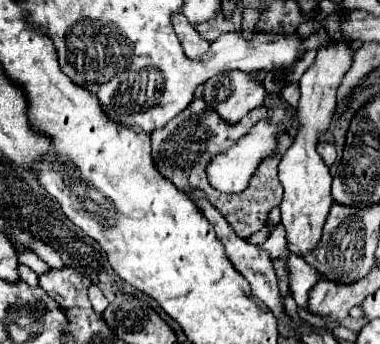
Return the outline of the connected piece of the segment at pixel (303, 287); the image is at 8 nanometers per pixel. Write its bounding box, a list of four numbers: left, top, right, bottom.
[288,254,318,310]

